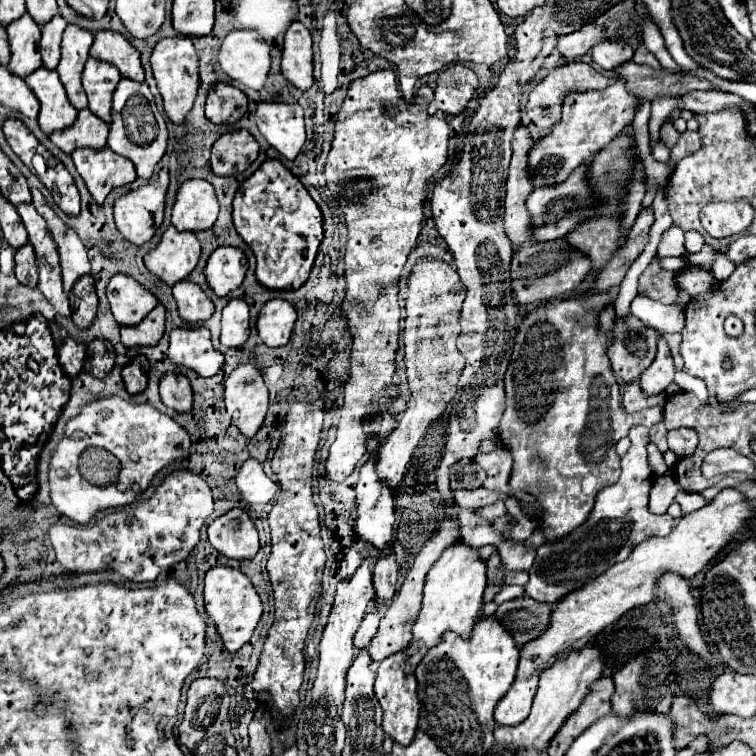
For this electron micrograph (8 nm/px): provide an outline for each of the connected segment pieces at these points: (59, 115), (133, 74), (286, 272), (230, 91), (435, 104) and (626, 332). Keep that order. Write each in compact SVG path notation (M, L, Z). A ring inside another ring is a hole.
M39 67L35 73L25 77L25 83L41 103L39 127L45 135L63 131L75 123L77 111L73 111L73 105L67 101L57 71L45 71L43 67Z
M99 31L91 45L91 57L115 65L125 79L137 83L145 81L143 67L139 61L139 51L121 33Z
M277 159L265 161L247 181L241 183L233 199L233 223L237 233L243 237L243 241L251 247L253 255L257 257L255 277L263 287L299 289L309 279L313 261L323 241L323 215L317 203L307 193L307 189L301 185L301 181L289 169L285 169Z
M217 83L211 87L205 115L215 125L233 125L247 113L247 97L241 89Z
M455 63L447 71L441 73L441 81L437 79L435 97L429 105L429 111L435 113L439 109L449 115L461 113L467 107L467 103L471 101L477 87L479 87L477 75L469 67Z
M633 315L615 323L613 345L607 349L611 367L619 379L633 383L653 363L657 351L657 331L645 327Z

